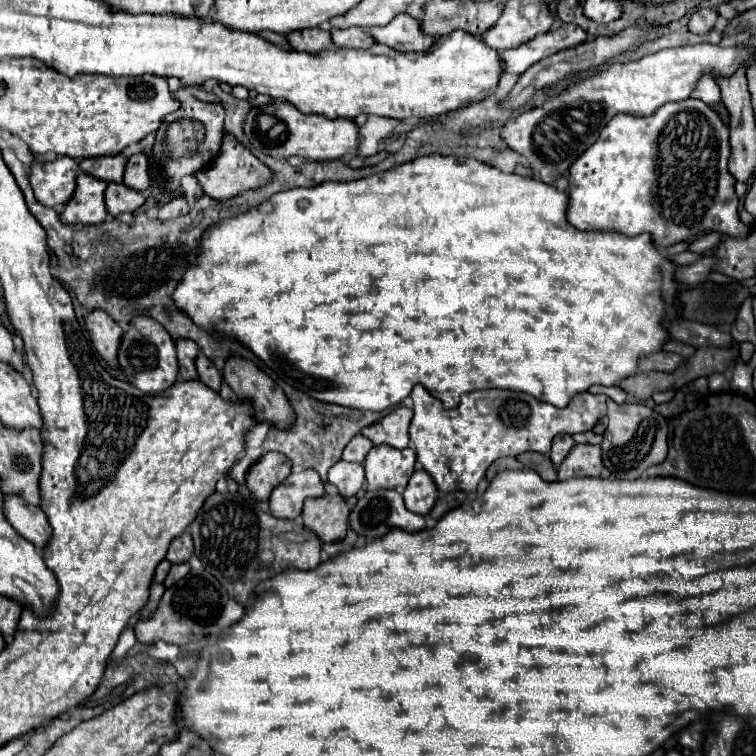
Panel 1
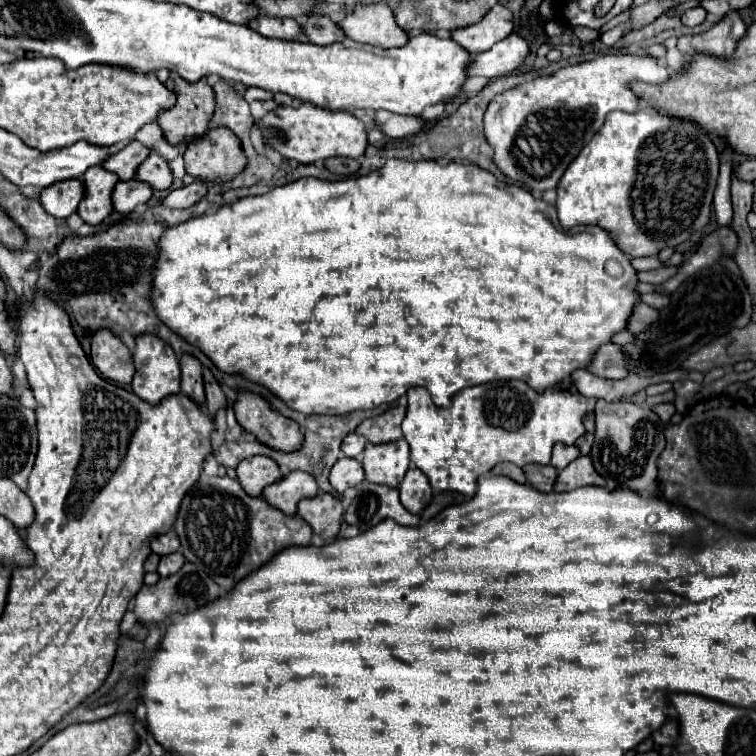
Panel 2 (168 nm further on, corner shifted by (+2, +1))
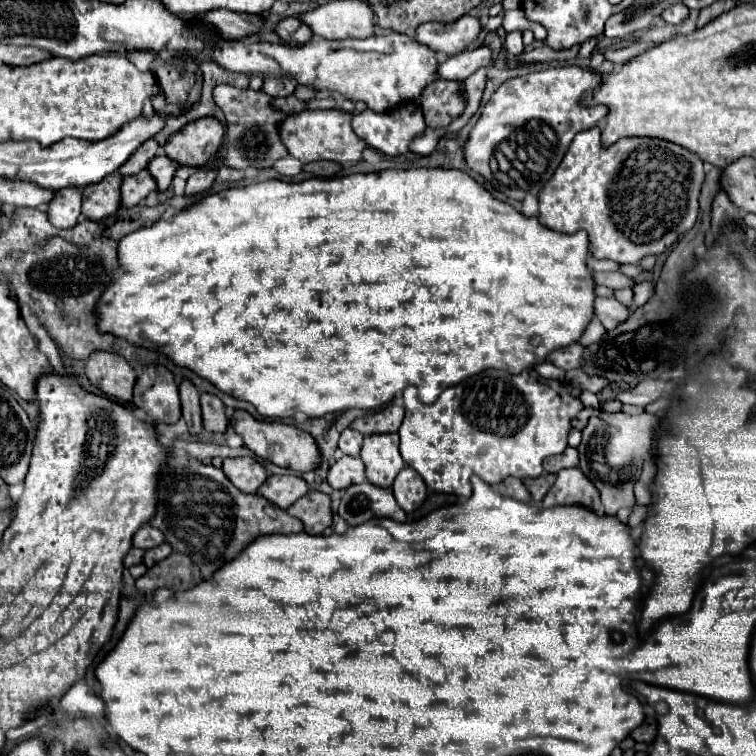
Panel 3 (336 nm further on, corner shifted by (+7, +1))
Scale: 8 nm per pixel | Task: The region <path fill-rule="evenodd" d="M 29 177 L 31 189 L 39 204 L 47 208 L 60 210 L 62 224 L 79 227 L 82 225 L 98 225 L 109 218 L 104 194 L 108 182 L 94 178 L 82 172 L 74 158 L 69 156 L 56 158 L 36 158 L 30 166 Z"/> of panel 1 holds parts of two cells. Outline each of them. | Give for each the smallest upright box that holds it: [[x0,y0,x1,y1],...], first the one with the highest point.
[[30,157,81,210],[60,171,109,227]]

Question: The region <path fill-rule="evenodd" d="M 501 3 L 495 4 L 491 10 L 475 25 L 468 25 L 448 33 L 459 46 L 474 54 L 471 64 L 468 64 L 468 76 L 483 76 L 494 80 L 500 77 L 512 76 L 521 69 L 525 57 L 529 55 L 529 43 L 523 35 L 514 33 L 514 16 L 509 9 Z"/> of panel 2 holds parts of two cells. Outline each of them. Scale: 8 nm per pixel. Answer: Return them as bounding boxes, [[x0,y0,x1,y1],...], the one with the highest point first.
[[448,2,514,54],[468,35,529,80]]

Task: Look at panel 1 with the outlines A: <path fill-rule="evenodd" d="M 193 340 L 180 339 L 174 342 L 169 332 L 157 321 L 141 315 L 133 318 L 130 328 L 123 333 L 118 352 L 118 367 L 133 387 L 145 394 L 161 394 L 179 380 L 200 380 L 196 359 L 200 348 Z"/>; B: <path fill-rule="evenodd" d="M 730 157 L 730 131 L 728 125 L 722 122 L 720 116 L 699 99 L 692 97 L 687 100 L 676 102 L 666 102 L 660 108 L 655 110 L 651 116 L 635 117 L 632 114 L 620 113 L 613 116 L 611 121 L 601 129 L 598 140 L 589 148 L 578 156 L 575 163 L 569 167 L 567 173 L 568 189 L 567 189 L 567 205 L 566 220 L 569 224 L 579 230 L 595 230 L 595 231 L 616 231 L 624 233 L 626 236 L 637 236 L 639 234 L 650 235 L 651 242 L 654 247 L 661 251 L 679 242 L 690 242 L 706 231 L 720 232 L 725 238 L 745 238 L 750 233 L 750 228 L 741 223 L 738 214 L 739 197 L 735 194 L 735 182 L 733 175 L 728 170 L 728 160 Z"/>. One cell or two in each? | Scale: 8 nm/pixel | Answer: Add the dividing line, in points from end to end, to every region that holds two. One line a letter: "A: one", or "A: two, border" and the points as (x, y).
A: two, border (176, 342), (175, 352), (178, 366), (177, 376), (179, 379)
B: one

